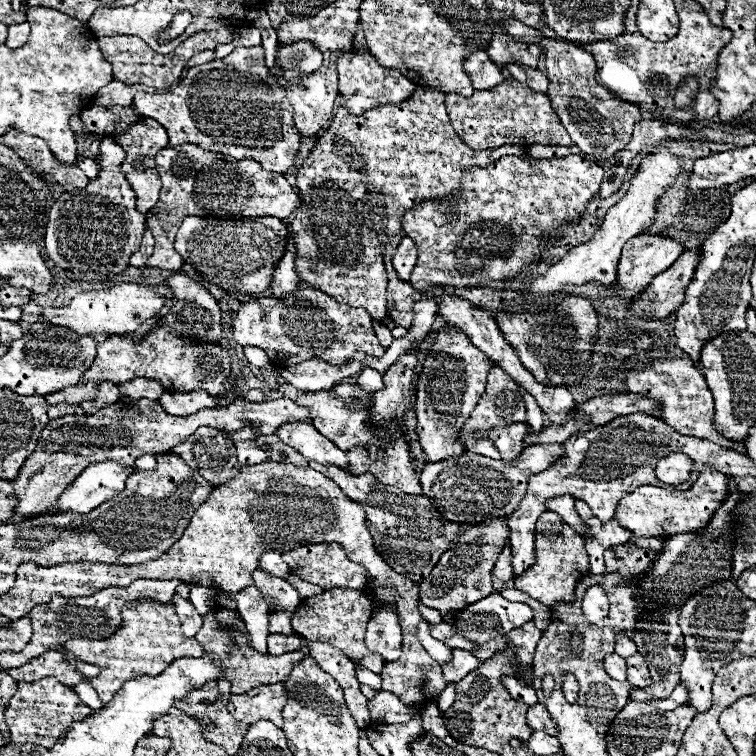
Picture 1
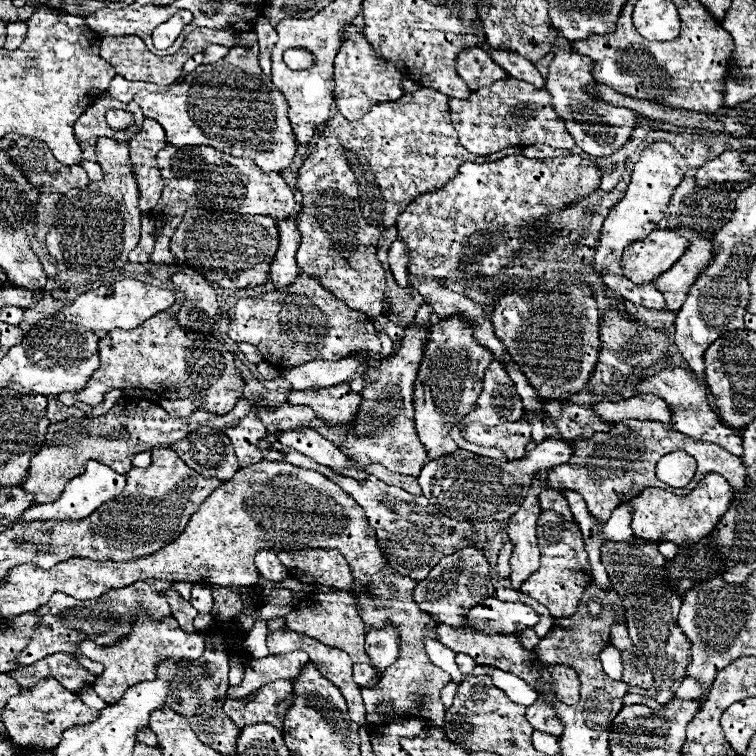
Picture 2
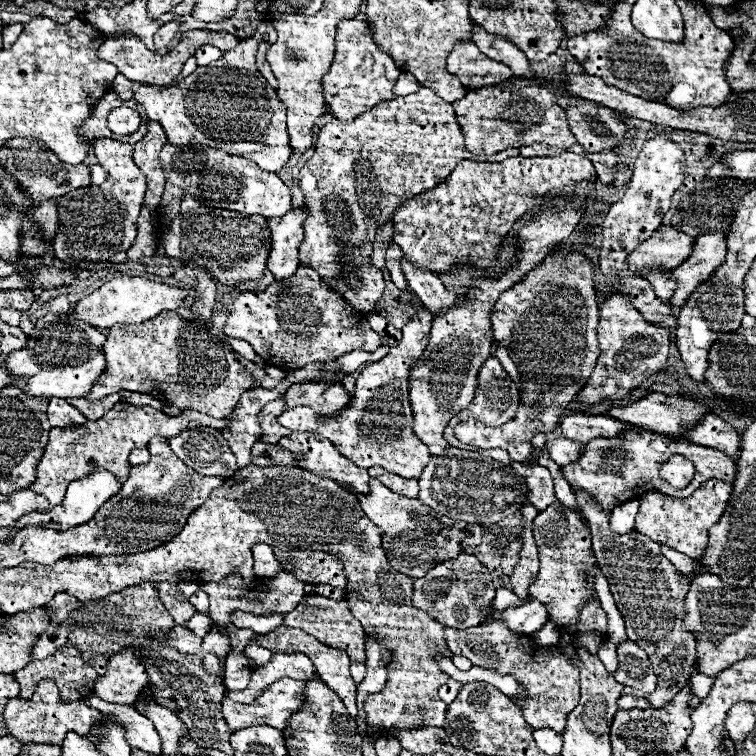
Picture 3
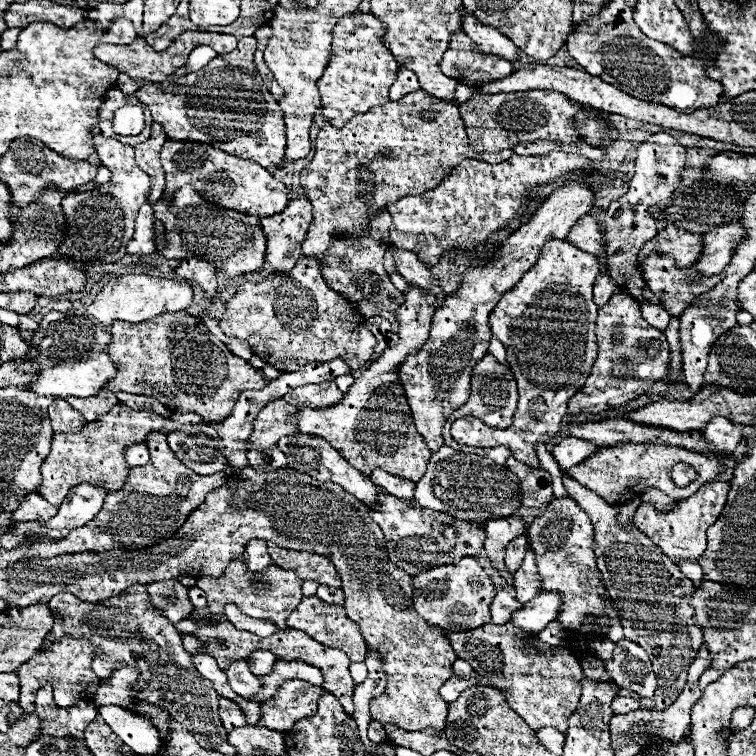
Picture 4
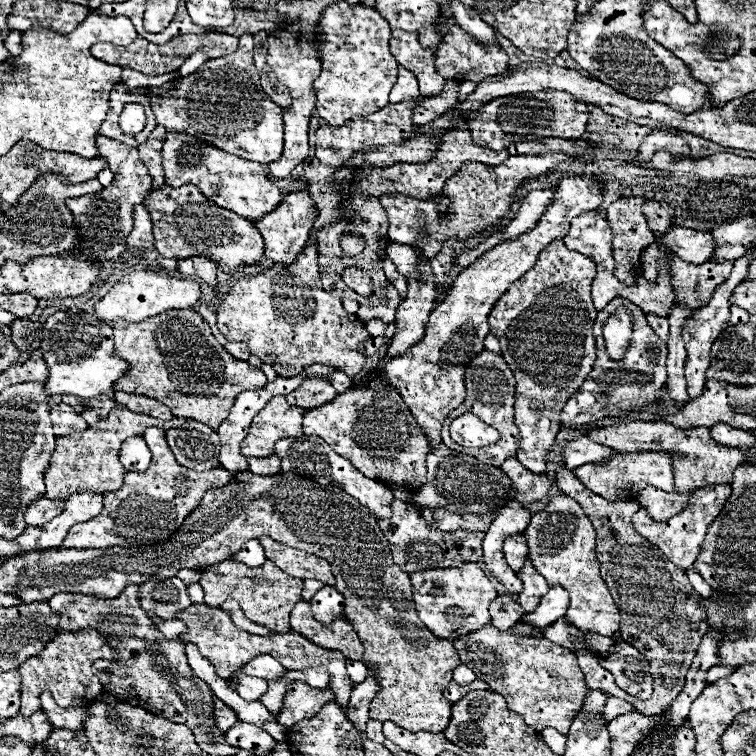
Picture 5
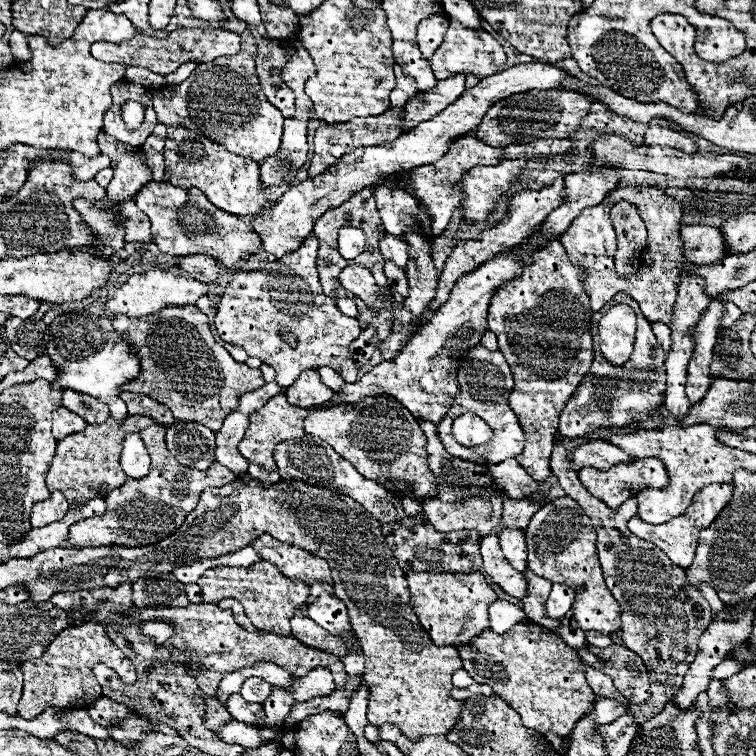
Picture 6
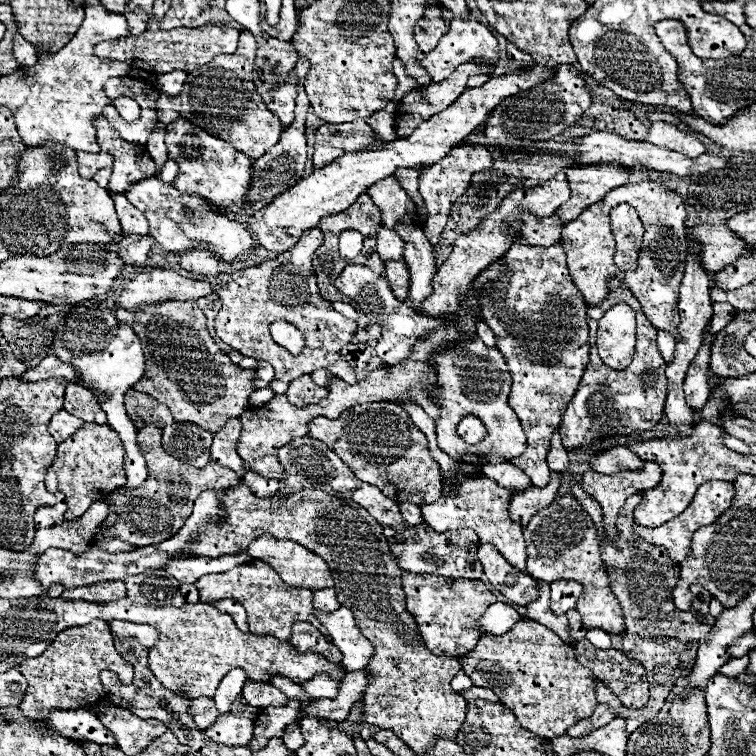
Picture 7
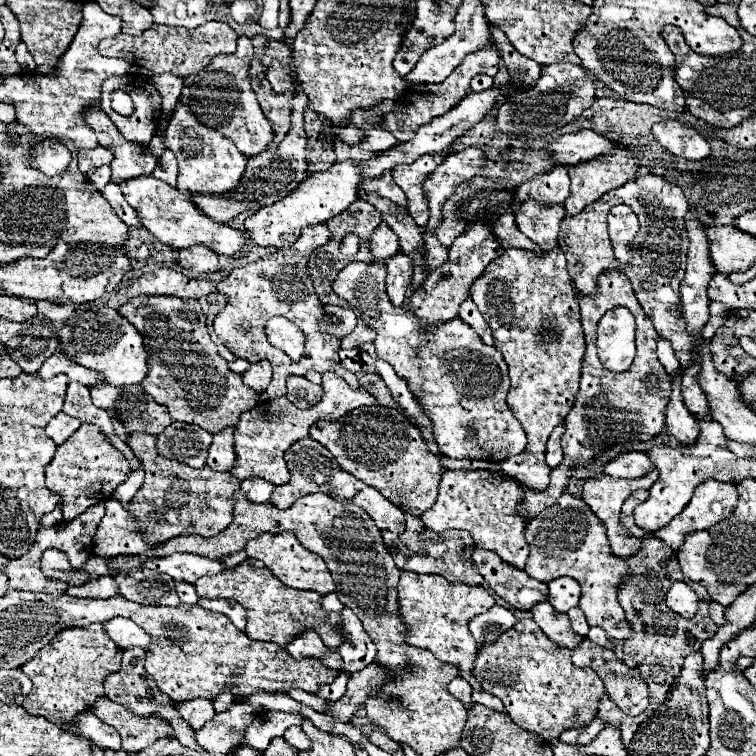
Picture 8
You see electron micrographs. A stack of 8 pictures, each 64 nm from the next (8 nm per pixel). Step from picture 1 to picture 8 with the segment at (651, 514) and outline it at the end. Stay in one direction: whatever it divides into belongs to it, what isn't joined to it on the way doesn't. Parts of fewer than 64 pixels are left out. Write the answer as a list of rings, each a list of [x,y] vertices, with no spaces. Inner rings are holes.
[[[706,480],[704,484],[700,484],[696,490],[694,490],[694,496],[692,500],[688,502],[688,506],[682,510],[682,514],[678,514],[670,524],[666,524],[664,528],[656,530],[654,536],[660,538],[664,544],[672,546],[674,552],[678,552],[678,548],[682,546],[682,540],[686,534],[690,532],[696,532],[696,530],[706,530],[708,526],[714,526],[722,520],[726,520],[734,508],[736,508],[736,500],[738,500],[738,490],[734,484],[728,484],[728,482],[718,482],[718,480]]]

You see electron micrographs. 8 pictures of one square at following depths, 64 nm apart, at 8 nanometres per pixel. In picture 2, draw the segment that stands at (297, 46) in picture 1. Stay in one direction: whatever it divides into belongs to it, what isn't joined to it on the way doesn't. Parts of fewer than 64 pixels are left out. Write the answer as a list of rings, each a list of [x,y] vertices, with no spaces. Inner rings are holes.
[[[292,48],[292,50],[284,52],[284,62],[294,70],[310,68],[314,64],[314,56],[302,48]]]

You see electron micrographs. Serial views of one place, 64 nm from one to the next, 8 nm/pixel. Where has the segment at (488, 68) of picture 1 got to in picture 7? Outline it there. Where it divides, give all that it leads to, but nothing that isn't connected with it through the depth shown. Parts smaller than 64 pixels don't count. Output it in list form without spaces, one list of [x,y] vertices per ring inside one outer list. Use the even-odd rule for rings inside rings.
[[[470,14],[468,18],[456,16],[450,24],[450,32],[446,36],[442,36],[438,46],[430,54],[426,54],[426,58],[420,60],[420,64],[422,64],[422,68],[428,70],[430,78],[434,82],[438,82],[438,80],[446,80],[446,76],[450,76],[454,72],[454,68],[458,68],[460,64],[464,64],[466,60],[472,60],[472,58],[478,58],[484,62],[498,62],[500,54],[498,54],[498,40],[492,36],[488,26]]]

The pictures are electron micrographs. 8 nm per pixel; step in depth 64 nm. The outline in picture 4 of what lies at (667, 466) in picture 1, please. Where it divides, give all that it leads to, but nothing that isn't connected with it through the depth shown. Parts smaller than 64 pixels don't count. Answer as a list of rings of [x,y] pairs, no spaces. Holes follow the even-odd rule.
[[[680,462],[680,464],[676,464],[676,466],[672,468],[672,480],[674,480],[680,488],[686,488],[686,486],[692,484],[696,478],[698,478],[696,470],[694,470],[692,466],[684,464],[684,462]]]

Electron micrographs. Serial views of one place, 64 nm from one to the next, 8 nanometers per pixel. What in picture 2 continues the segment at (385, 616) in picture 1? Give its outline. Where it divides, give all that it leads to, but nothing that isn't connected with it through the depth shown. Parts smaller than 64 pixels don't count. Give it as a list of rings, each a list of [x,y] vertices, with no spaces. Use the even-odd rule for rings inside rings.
[[[392,626],[370,630],[366,634],[366,654],[370,656],[370,664],[376,672],[376,682],[366,684],[362,688],[376,688],[380,678],[384,676],[386,668],[396,662],[398,658],[398,632]]]

